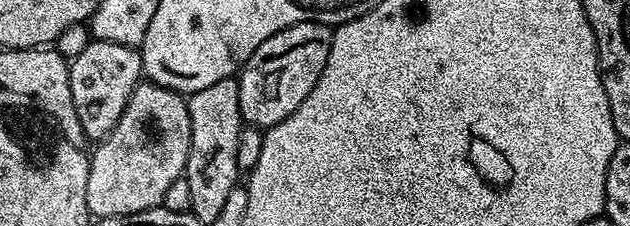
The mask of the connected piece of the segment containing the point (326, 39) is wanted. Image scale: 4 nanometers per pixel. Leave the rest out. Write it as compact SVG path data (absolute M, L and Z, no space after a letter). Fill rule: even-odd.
M304 21L271 35L271 39L263 39L251 59L241 66L237 77L242 122L262 131L283 123L283 119L311 95L311 87L319 83L319 75L323 75L323 67L327 67L327 55L331 55L332 38L330 26Z

